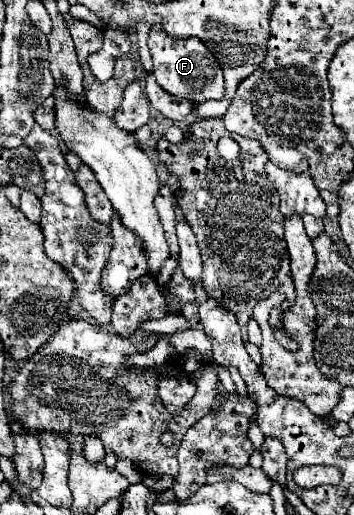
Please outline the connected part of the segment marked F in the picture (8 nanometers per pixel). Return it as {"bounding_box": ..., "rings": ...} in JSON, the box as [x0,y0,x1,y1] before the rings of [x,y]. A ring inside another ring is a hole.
{"bounding_box":[149,26,223,102],"rings":[[[151,26],[149,48],[153,56],[153,74],[163,90],[177,98],[189,98],[193,102],[223,98],[223,70],[199,38],[173,38],[165,30],[157,30],[157,26]]]}

